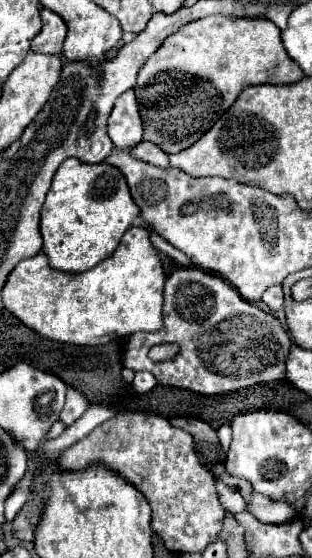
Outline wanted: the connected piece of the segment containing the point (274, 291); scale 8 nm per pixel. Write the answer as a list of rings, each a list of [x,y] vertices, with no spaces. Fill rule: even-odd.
[[[270,286],[262,294],[262,302],[270,306],[270,310],[280,310],[284,306],[284,296],[282,296],[282,286]]]

